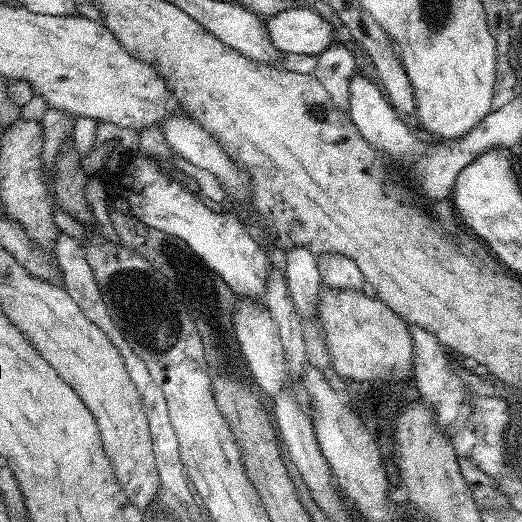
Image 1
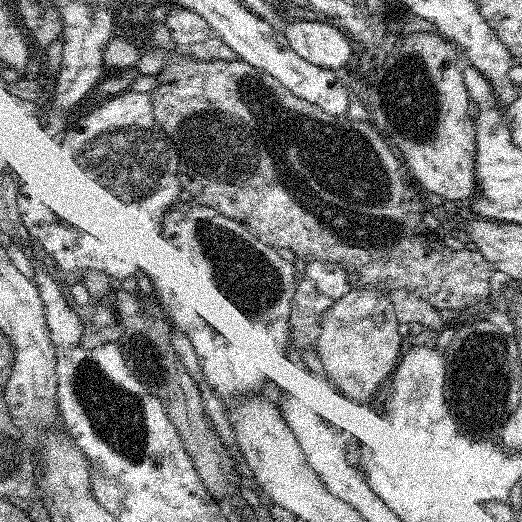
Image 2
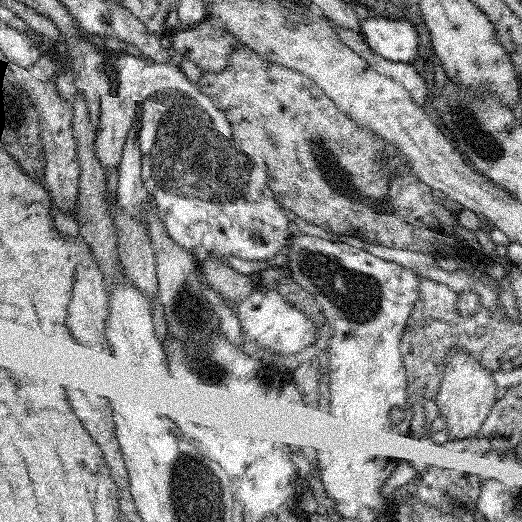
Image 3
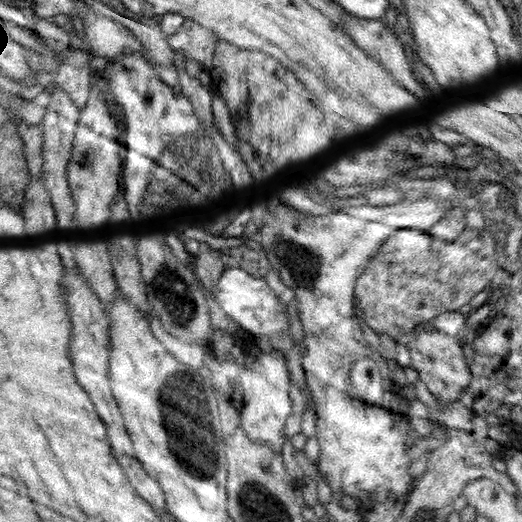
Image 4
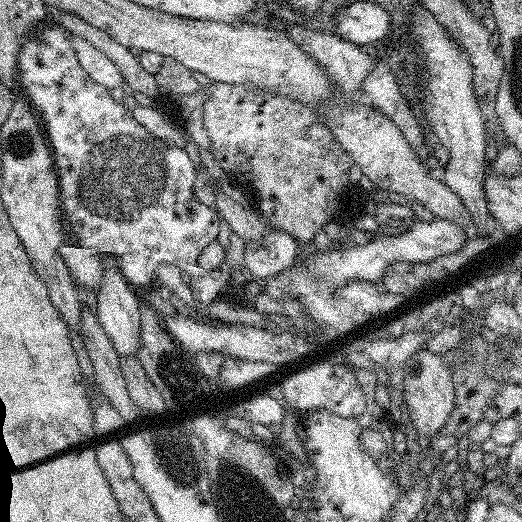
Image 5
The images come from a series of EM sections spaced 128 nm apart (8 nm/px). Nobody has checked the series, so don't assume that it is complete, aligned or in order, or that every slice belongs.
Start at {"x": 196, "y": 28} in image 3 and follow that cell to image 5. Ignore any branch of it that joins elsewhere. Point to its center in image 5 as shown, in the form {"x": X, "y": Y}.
{"x": 181, "y": 90}

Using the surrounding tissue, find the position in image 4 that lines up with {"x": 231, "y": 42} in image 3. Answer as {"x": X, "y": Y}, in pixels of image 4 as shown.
{"x": 206, "y": 34}

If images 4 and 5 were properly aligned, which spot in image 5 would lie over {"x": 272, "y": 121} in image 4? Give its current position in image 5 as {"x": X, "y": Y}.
{"x": 220, "y": 118}

